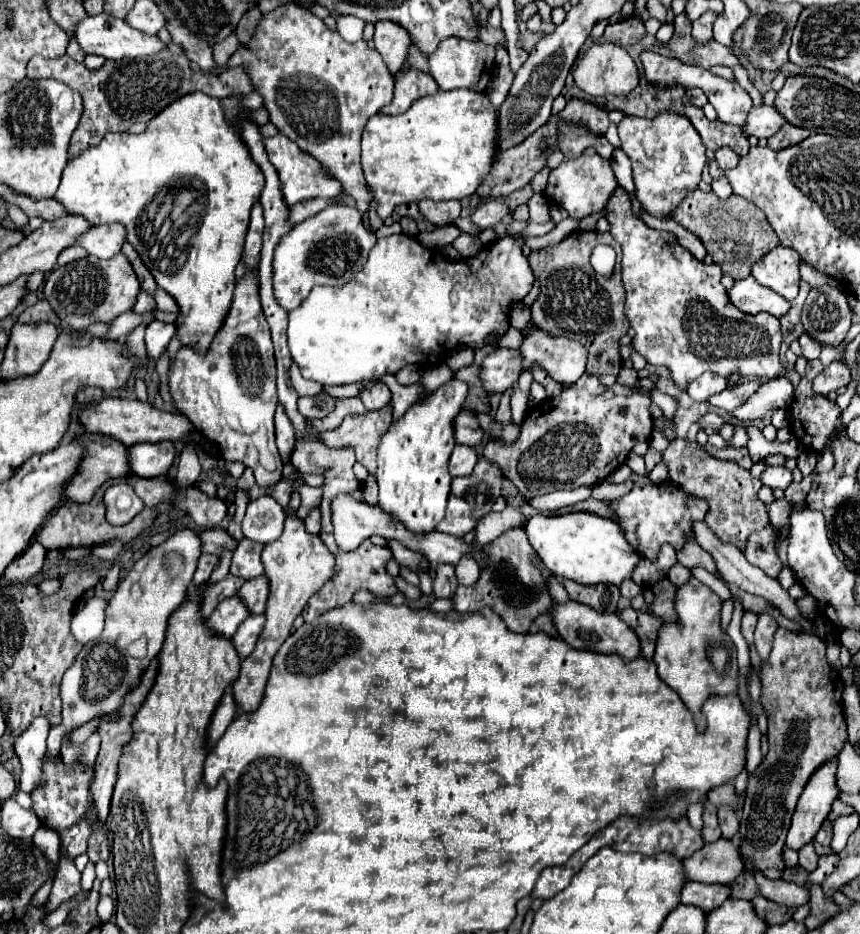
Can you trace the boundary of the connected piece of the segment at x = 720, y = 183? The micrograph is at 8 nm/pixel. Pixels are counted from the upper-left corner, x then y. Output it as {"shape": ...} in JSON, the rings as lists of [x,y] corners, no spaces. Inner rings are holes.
{"shape":[[[720,178],[720,180],[714,180],[712,182],[712,192],[718,196],[718,198],[728,198],[730,194],[732,194],[732,188],[728,186],[728,182],[726,182],[726,178]]]}

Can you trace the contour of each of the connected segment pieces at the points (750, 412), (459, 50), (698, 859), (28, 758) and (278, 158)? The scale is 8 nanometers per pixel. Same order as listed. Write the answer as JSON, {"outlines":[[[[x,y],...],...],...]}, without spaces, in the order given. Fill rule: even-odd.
{"outlines":[[[[786,376],[768,380],[760,386],[760,390],[756,394],[752,394],[752,398],[744,406],[734,410],[732,414],[746,422],[752,422],[756,418],[762,418],[766,412],[774,412],[778,408],[788,408],[790,400],[794,398],[794,390],[796,390],[794,384]]],[[[450,36],[438,44],[438,48],[432,56],[428,56],[428,66],[430,66],[430,74],[438,82],[440,90],[456,90],[456,88],[486,90],[488,82],[492,78],[494,58],[496,58],[494,46],[486,46],[480,40],[464,40],[458,36]]],[[[720,838],[684,860],[686,878],[698,882],[730,884],[744,872],[744,858],[728,838]]],[[[36,718],[30,728],[16,738],[16,754],[22,764],[22,776],[20,776],[20,790],[26,794],[32,794],[36,788],[40,788],[42,780],[42,758],[46,754],[46,738],[48,738],[50,724],[46,718]]],[[[276,134],[272,138],[264,140],[268,156],[272,160],[272,164],[276,166],[280,180],[282,180],[282,194],[286,198],[286,204],[298,204],[302,200],[310,200],[310,198],[336,198],[342,192],[342,184],[330,176],[326,172],[326,168],[308,152],[304,152],[302,148],[298,148],[296,142],[292,142],[290,138],[286,138],[284,134]]]]}

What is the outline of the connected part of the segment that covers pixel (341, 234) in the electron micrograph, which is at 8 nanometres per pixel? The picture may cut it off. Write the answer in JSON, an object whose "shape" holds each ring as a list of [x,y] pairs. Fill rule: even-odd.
{"shape":[[[328,206],[320,214],[308,218],[306,222],[300,222],[294,226],[292,232],[288,232],[274,254],[274,294],[280,306],[286,310],[296,308],[314,286],[340,286],[342,282],[348,282],[356,272],[364,268],[364,262],[368,258],[370,248],[378,242],[376,234],[364,226],[362,214],[356,206]]]}

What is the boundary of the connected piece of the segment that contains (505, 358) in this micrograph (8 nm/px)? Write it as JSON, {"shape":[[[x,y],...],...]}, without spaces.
{"shape":[[[496,348],[482,362],[480,378],[486,392],[504,392],[518,382],[522,372],[522,356],[520,350],[512,348]]]}

